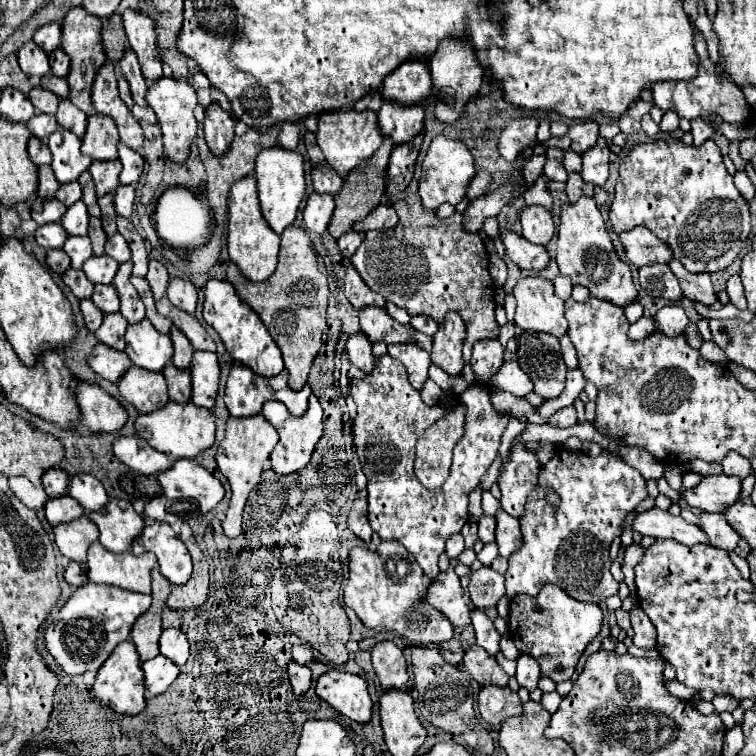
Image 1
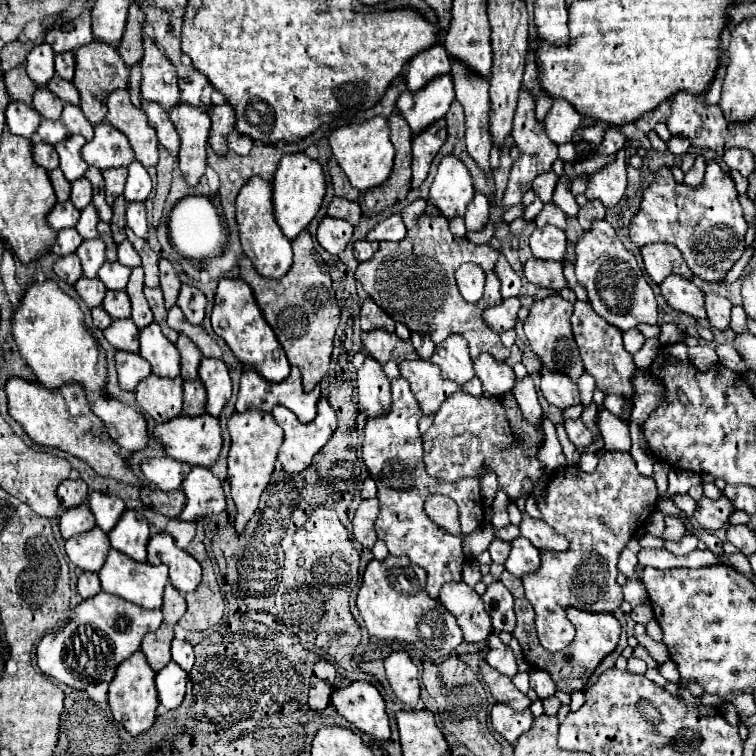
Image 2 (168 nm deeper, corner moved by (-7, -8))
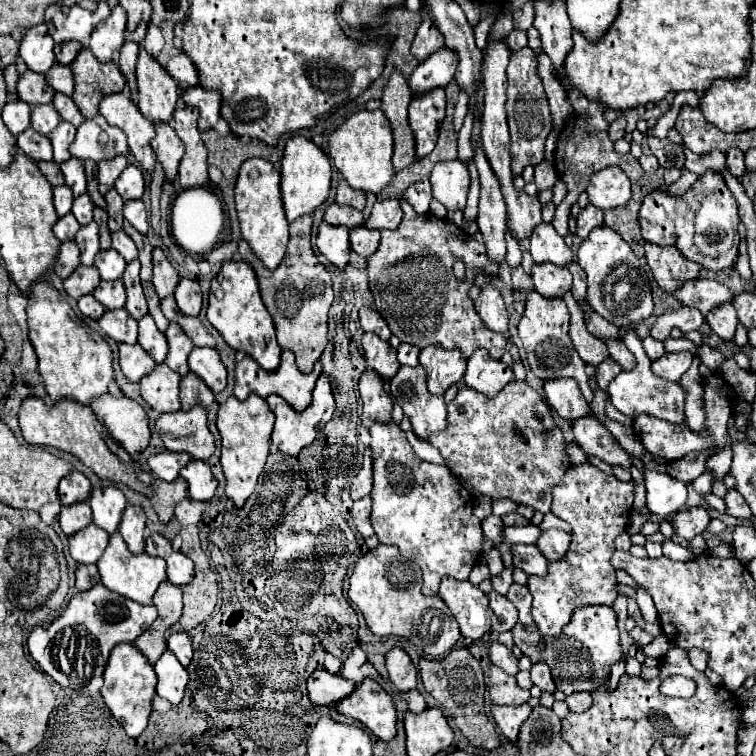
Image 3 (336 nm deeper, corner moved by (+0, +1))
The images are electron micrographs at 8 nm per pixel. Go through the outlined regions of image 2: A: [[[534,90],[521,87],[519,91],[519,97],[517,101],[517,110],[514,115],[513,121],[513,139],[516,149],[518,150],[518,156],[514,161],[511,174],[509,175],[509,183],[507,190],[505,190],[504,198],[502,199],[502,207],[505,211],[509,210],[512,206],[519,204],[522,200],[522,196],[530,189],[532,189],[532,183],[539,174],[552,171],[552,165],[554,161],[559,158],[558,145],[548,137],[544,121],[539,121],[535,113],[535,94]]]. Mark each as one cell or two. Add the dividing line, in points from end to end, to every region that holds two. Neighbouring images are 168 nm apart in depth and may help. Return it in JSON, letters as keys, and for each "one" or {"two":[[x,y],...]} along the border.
{"A":"one"}

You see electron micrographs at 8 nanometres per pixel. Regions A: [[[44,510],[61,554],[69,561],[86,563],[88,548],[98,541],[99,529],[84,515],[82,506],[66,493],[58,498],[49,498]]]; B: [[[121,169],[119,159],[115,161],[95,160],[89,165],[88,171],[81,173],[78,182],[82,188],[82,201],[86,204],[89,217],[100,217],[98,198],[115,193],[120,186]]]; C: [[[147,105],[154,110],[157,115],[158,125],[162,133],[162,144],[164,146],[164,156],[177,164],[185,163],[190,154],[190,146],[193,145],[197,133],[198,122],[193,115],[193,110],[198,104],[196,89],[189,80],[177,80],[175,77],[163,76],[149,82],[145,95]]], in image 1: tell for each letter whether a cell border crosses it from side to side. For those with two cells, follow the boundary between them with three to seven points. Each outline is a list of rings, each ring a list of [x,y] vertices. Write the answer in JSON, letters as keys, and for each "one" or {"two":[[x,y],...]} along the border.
{"A":{"two":[[83,515],[68,522],[58,523],[53,527]]},"B":{"two":[[88,170],[95,188],[95,194],[98,197]]},"C":"one"}

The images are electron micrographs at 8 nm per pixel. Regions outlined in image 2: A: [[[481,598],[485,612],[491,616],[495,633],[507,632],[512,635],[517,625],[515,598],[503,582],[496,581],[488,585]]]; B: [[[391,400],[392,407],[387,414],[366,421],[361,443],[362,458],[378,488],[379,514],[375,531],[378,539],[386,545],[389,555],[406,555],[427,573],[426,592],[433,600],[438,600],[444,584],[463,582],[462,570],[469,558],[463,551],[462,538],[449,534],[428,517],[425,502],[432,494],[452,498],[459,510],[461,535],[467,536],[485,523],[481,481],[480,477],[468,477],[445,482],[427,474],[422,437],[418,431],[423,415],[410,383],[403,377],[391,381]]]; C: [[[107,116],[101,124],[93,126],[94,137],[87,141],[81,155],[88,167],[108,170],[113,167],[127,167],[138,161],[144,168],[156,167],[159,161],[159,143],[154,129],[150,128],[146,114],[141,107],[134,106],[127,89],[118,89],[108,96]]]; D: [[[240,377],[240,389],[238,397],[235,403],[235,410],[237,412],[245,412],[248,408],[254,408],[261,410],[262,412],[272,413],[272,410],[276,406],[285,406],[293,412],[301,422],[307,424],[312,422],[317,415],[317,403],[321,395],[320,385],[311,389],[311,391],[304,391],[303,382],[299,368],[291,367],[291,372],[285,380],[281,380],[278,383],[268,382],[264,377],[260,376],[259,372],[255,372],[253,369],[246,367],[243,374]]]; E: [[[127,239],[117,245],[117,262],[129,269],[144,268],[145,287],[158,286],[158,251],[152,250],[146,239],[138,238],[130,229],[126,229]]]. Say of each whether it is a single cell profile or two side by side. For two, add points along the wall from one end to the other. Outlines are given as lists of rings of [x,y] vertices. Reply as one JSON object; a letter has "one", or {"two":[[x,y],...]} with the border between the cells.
{"A":"one","B":"one","C":{"two":[[105,121],[113,125],[125,136],[133,150],[135,160]]},"D":"one","E":{"two":[[127,238],[139,256],[141,266]]}}

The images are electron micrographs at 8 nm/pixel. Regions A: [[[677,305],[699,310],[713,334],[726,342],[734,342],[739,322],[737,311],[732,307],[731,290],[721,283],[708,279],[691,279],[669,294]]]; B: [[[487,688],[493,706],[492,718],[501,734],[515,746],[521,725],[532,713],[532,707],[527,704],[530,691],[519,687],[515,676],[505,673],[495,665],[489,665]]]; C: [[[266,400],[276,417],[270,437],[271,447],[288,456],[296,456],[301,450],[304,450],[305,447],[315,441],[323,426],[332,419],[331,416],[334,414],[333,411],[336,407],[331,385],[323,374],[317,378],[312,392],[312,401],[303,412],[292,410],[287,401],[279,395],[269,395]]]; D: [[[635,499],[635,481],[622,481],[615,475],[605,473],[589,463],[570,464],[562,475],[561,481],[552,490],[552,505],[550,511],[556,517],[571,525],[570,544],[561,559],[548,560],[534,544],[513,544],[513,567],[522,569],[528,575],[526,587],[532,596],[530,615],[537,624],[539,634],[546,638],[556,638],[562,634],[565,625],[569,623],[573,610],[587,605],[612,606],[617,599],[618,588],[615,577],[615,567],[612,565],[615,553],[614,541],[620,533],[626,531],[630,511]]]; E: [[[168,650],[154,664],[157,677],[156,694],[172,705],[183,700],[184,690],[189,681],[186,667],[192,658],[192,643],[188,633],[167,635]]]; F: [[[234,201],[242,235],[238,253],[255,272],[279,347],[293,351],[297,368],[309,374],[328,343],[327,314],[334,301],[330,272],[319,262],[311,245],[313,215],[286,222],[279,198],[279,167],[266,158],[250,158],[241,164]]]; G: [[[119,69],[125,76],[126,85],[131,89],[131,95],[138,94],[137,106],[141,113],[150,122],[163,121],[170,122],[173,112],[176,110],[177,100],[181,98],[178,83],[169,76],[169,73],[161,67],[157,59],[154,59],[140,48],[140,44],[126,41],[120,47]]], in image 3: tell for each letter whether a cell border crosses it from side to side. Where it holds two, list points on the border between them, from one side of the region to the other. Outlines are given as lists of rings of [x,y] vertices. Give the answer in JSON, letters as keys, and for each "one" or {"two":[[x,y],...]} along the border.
{"A":{"two":[[731,302],[722,302],[704,316]]},"B":{"two":[[526,703],[518,705],[493,704]]},"C":"one","D":{"two":[[548,560],[546,571],[543,575],[531,574],[528,576]]},"E":{"two":[[168,650],[174,654],[185,668]]},"F":{"two":[[289,223],[286,249],[280,263],[274,269],[262,264],[242,237]]},"G":{"two":[[140,48],[134,71],[138,93]]}}

